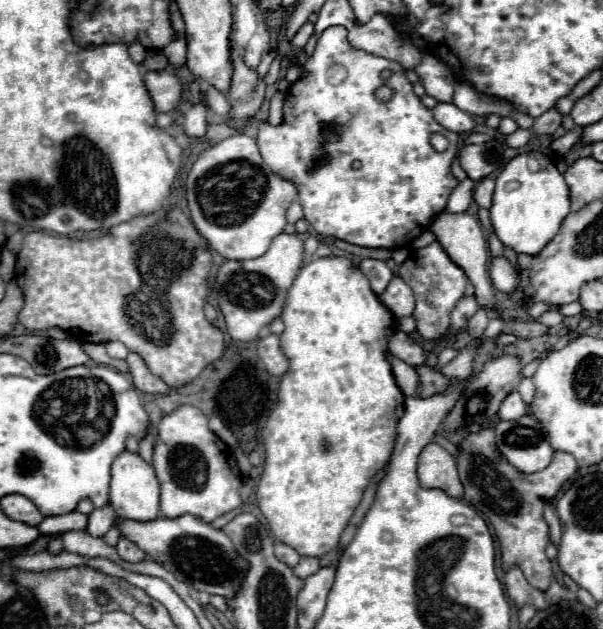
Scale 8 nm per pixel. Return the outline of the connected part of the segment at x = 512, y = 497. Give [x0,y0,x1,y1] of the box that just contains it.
[458,429,578,591]

